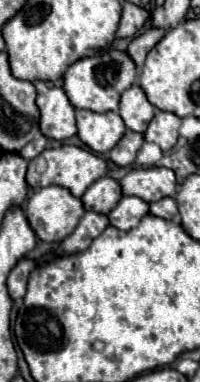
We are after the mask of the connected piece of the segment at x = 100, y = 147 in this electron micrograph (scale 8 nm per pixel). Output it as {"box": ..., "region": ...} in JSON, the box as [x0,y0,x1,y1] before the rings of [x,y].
{"box":[76,109,126,153],"region":[[[88,109],[76,111],[78,137],[94,153],[108,153],[124,135],[126,125],[122,117],[114,111],[94,113]]]}

